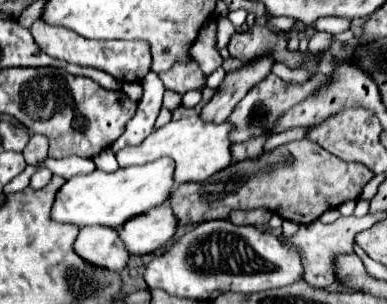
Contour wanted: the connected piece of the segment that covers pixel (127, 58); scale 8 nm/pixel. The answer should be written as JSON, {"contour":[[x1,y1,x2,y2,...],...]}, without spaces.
{"contour":[[36,20,30,28,34,42,40,46,42,52,56,60,64,60,70,64,90,66,112,74,120,82,140,82,150,72,150,50,144,42,124,42,124,40,86,40,68,28,48,26,42,20]]}

